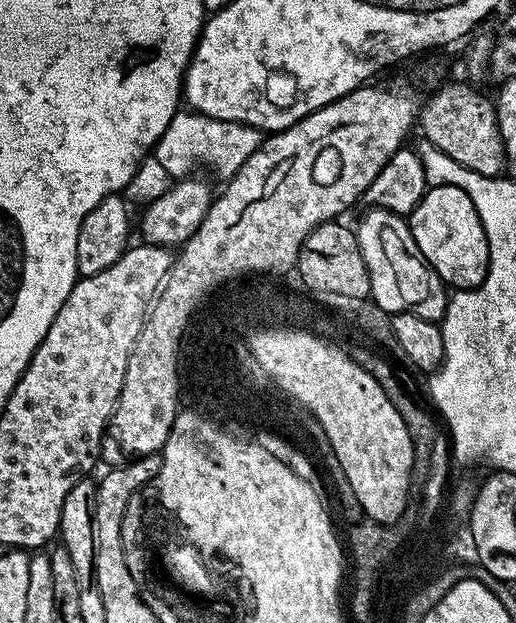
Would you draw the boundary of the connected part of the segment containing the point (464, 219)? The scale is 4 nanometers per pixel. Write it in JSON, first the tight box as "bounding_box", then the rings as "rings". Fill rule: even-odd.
{"bounding_box":[407,186,489,290],"rings":[[[459,186],[430,187],[409,213],[407,223],[421,259],[433,267],[442,284],[453,290],[480,286],[489,269],[489,247],[483,222],[479,222],[479,214],[475,214],[475,205]]]}

